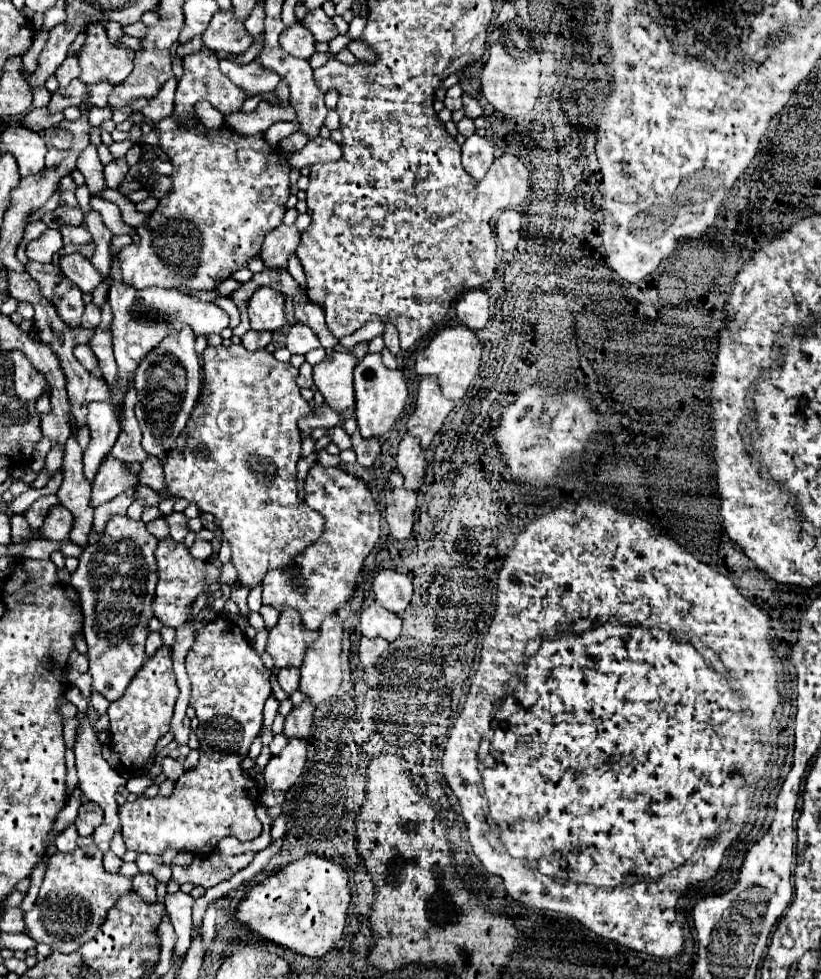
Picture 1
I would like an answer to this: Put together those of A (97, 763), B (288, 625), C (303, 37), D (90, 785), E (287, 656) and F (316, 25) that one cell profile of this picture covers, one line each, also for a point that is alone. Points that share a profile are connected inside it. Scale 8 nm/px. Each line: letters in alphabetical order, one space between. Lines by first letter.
A D
B E
C
F

